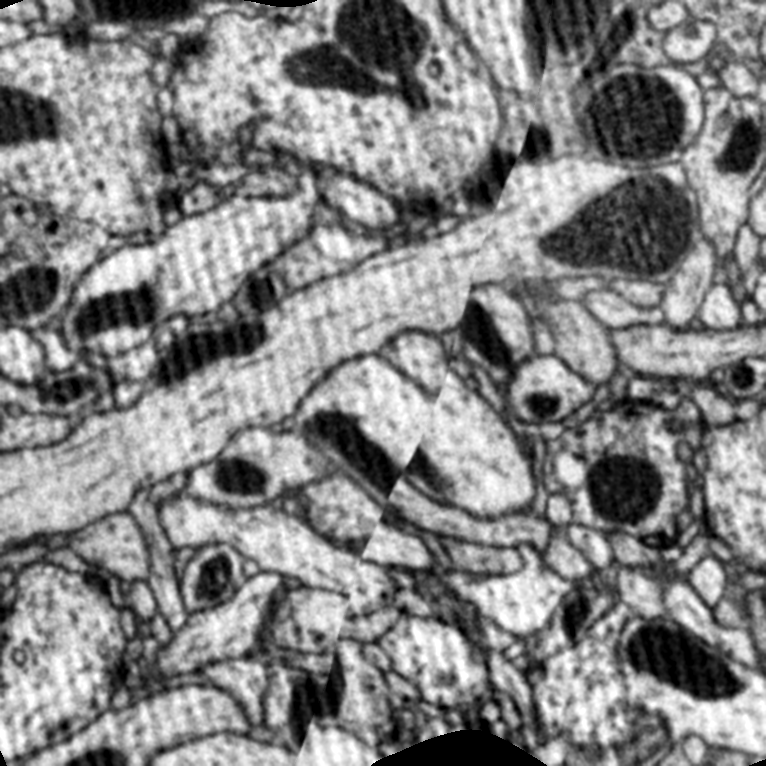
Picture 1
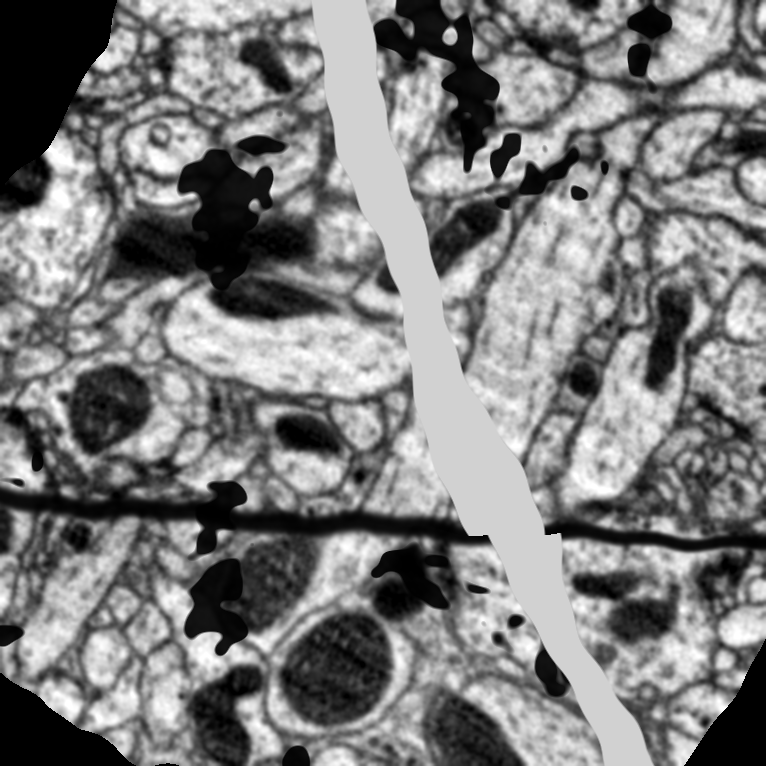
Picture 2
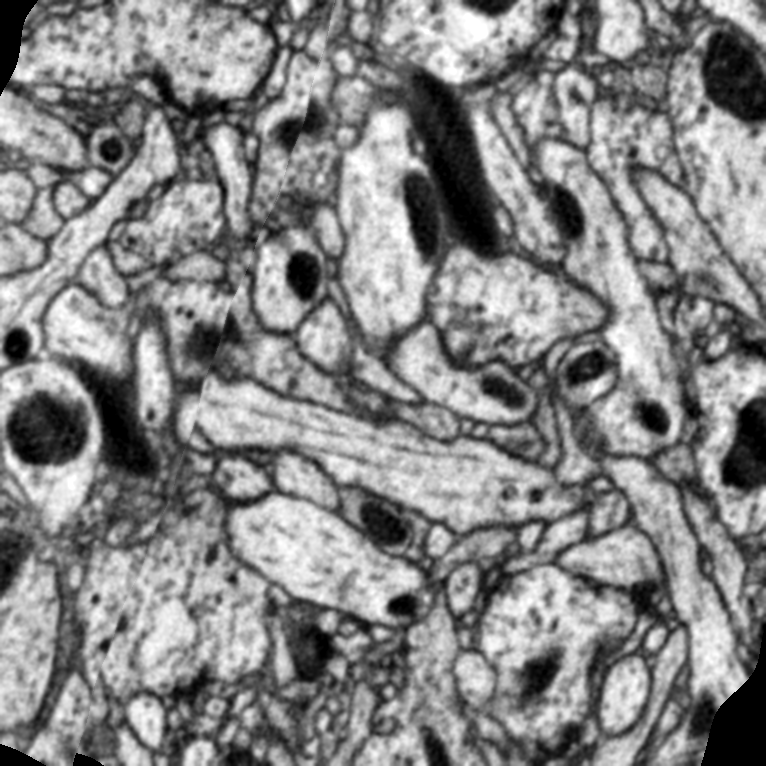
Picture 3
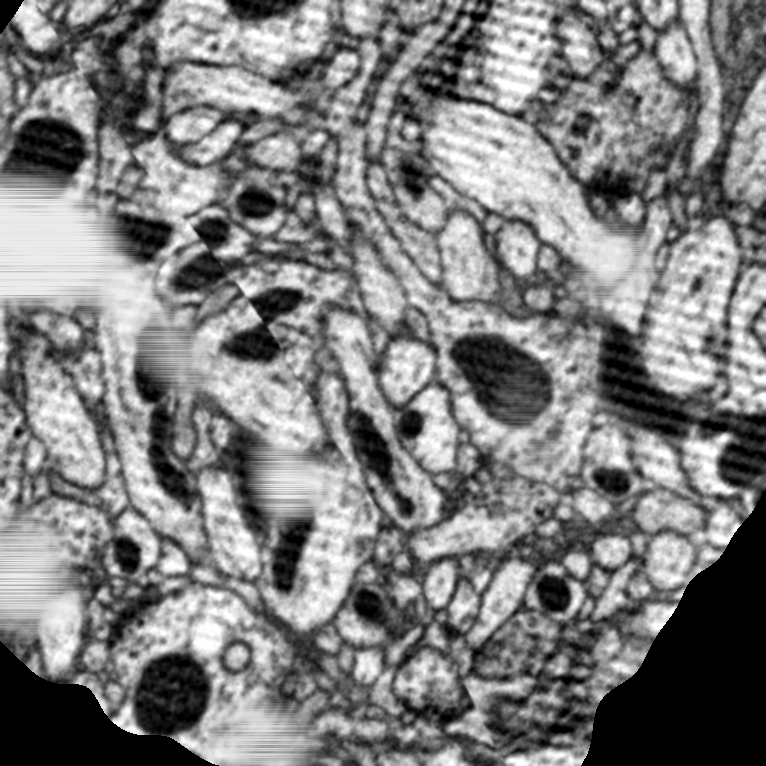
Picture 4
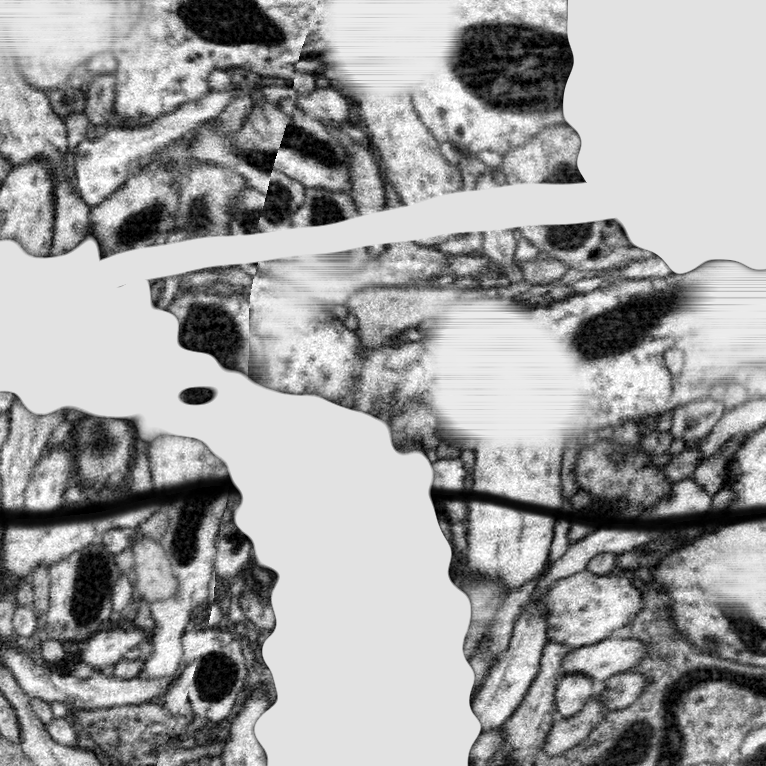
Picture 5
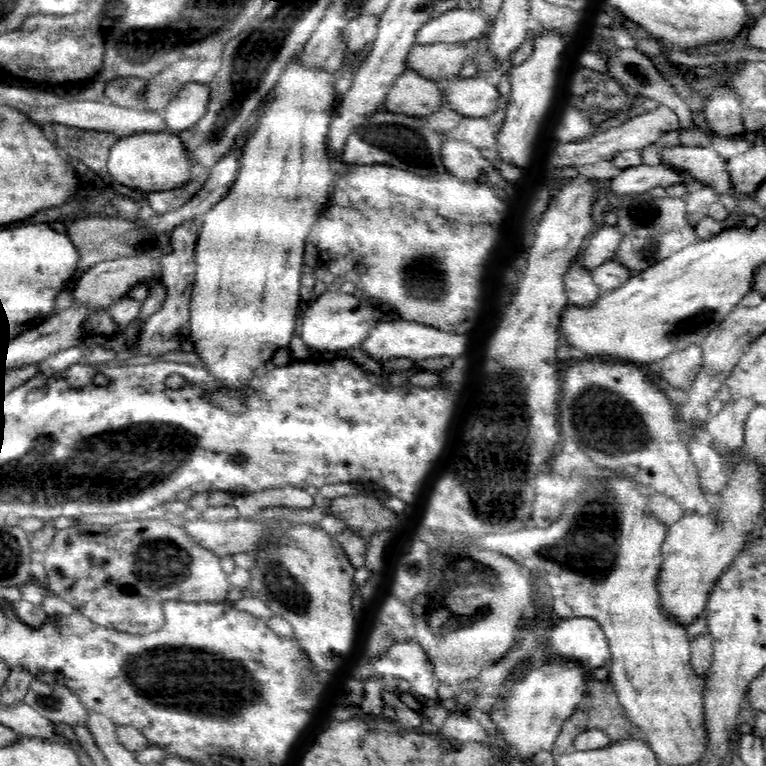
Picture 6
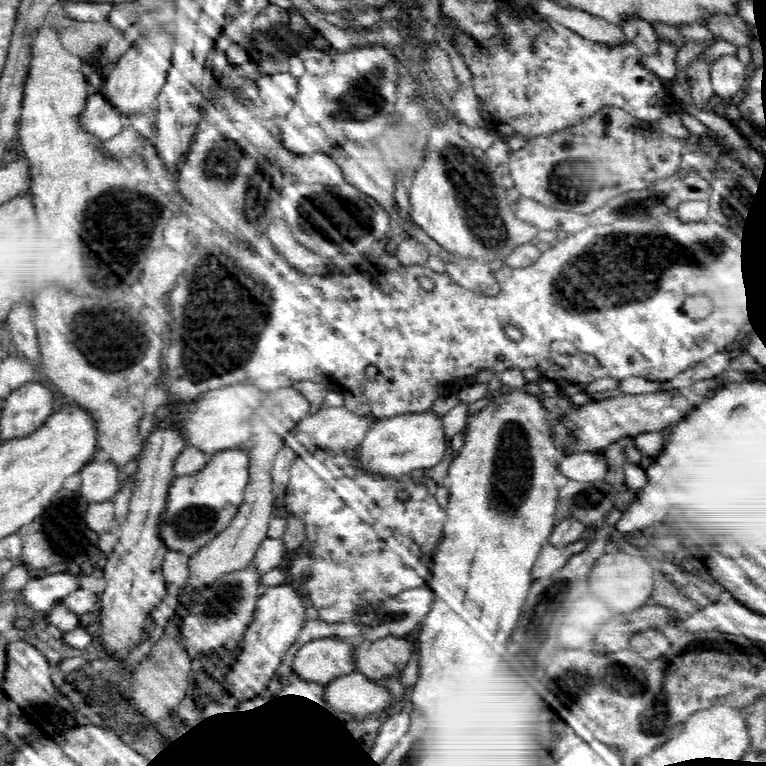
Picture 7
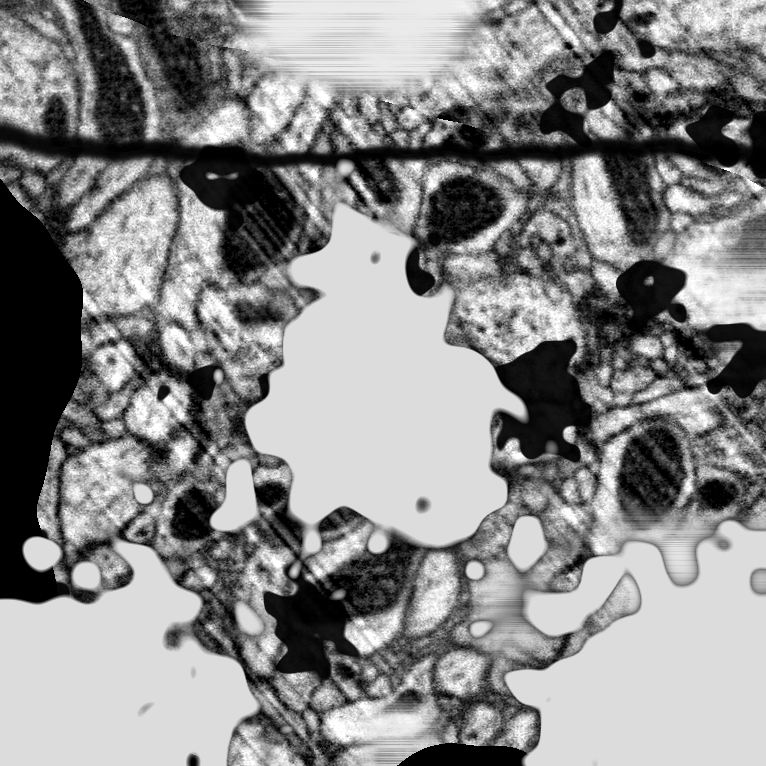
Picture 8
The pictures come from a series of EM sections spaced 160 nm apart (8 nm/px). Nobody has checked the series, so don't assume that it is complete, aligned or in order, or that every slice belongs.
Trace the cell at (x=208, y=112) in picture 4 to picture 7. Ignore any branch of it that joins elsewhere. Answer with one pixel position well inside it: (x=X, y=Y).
(x=278, y=92)

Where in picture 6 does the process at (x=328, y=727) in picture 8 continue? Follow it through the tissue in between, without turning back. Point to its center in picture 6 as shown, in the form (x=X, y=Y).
(x=458, y=27)

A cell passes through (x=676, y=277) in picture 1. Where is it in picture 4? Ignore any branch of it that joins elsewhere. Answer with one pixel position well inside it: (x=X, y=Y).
(x=504, y=512)

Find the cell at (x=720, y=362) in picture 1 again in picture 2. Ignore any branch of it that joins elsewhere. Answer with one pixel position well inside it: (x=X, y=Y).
(x=77, y=585)

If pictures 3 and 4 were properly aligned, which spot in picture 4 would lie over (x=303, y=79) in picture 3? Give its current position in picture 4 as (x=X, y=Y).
(x=370, y=650)

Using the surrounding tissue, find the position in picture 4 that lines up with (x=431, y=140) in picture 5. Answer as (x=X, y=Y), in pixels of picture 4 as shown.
(x=283, y=79)

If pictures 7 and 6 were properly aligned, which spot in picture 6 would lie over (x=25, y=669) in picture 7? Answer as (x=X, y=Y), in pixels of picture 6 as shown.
(x=709, y=95)

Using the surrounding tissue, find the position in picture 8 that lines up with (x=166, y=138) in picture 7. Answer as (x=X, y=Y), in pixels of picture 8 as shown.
(x=314, y=142)

